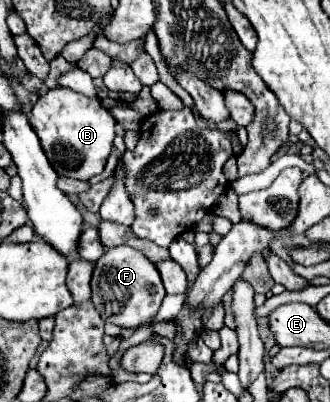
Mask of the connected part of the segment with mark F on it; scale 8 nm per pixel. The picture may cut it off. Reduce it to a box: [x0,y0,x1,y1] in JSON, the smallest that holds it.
[92,246,166,328]

